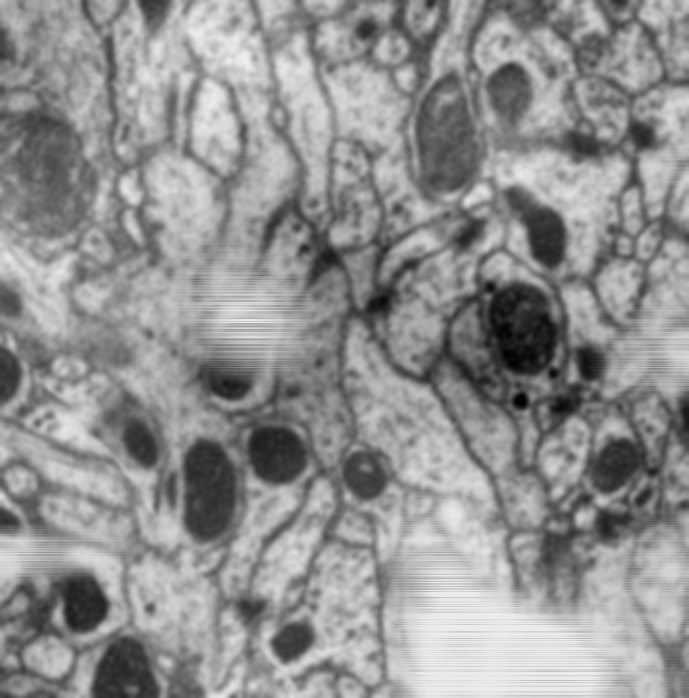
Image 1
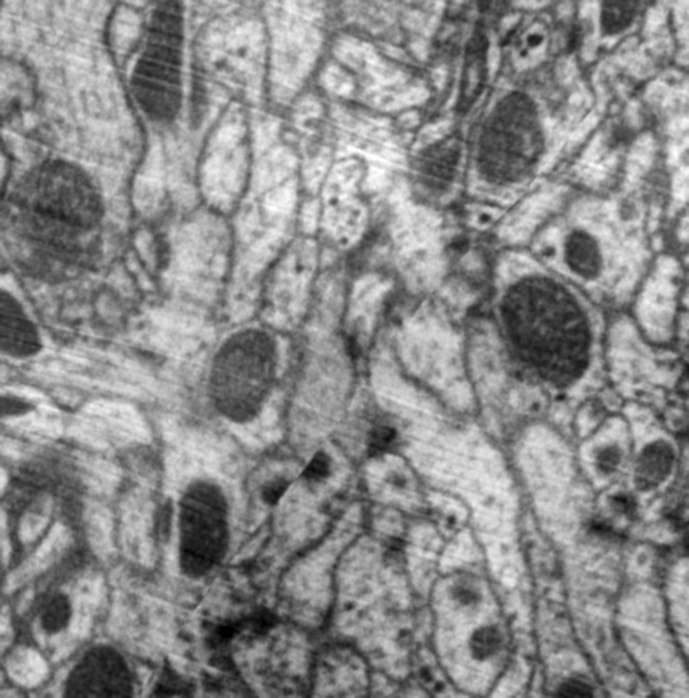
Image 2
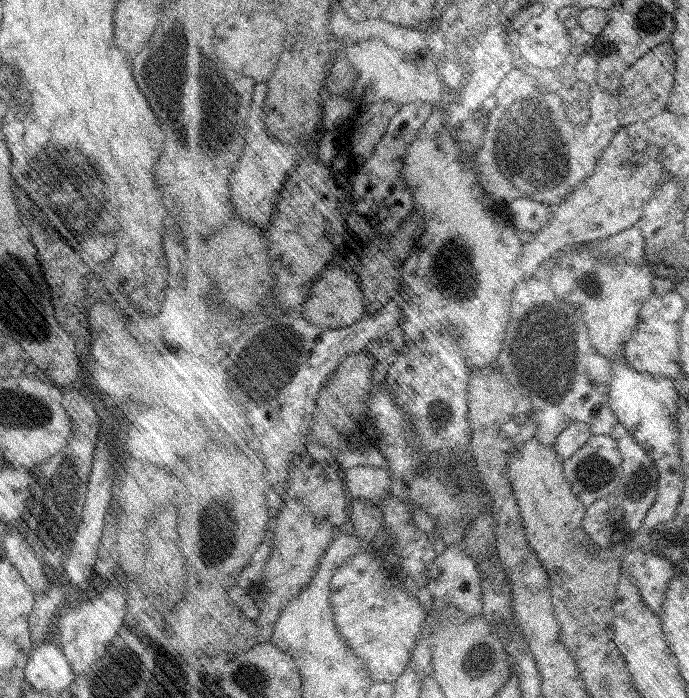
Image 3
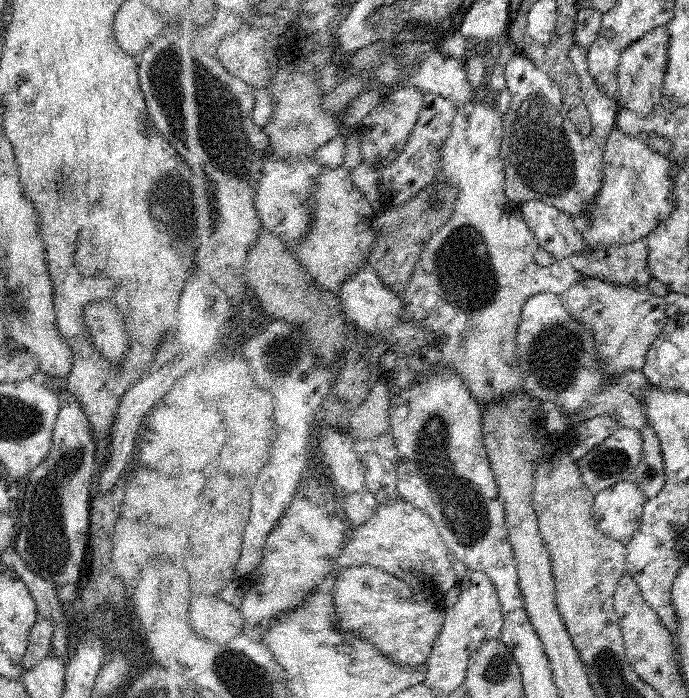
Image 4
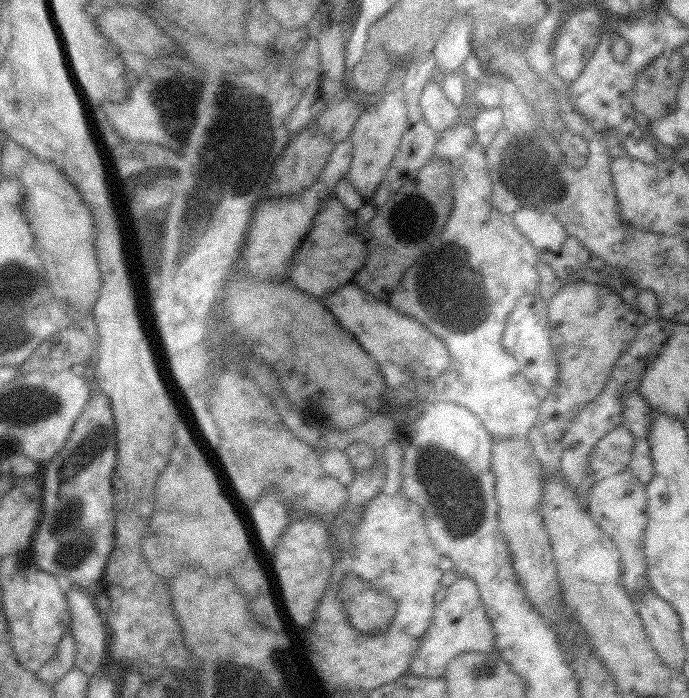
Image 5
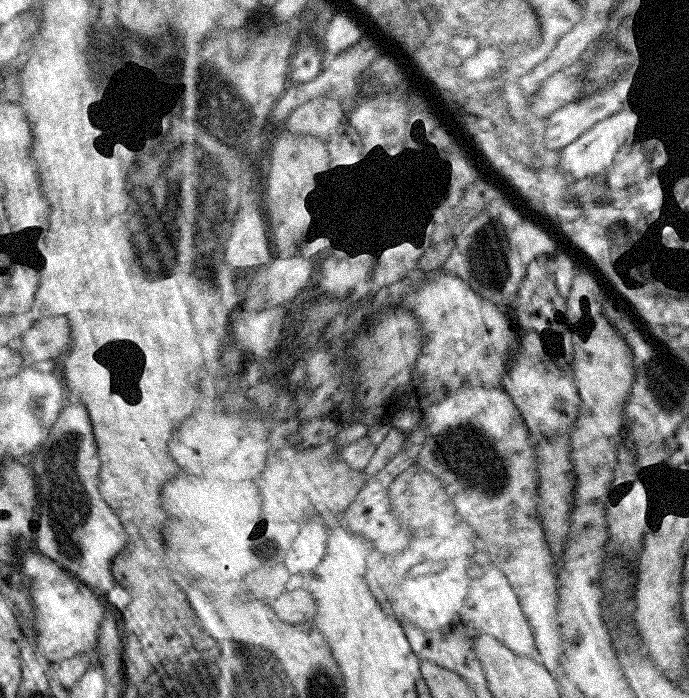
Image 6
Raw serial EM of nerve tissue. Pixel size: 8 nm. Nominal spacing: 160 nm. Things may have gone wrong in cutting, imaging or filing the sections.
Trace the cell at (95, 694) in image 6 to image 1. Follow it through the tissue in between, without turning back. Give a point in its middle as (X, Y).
(46, 656)

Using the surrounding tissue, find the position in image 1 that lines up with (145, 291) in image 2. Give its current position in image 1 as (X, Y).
(148, 256)

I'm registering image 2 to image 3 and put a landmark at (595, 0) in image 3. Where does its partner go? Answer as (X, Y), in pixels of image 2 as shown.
(579, 1)

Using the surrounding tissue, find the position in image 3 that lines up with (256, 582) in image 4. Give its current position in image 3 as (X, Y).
(276, 588)

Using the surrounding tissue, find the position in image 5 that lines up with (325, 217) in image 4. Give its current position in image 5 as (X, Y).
(301, 220)

